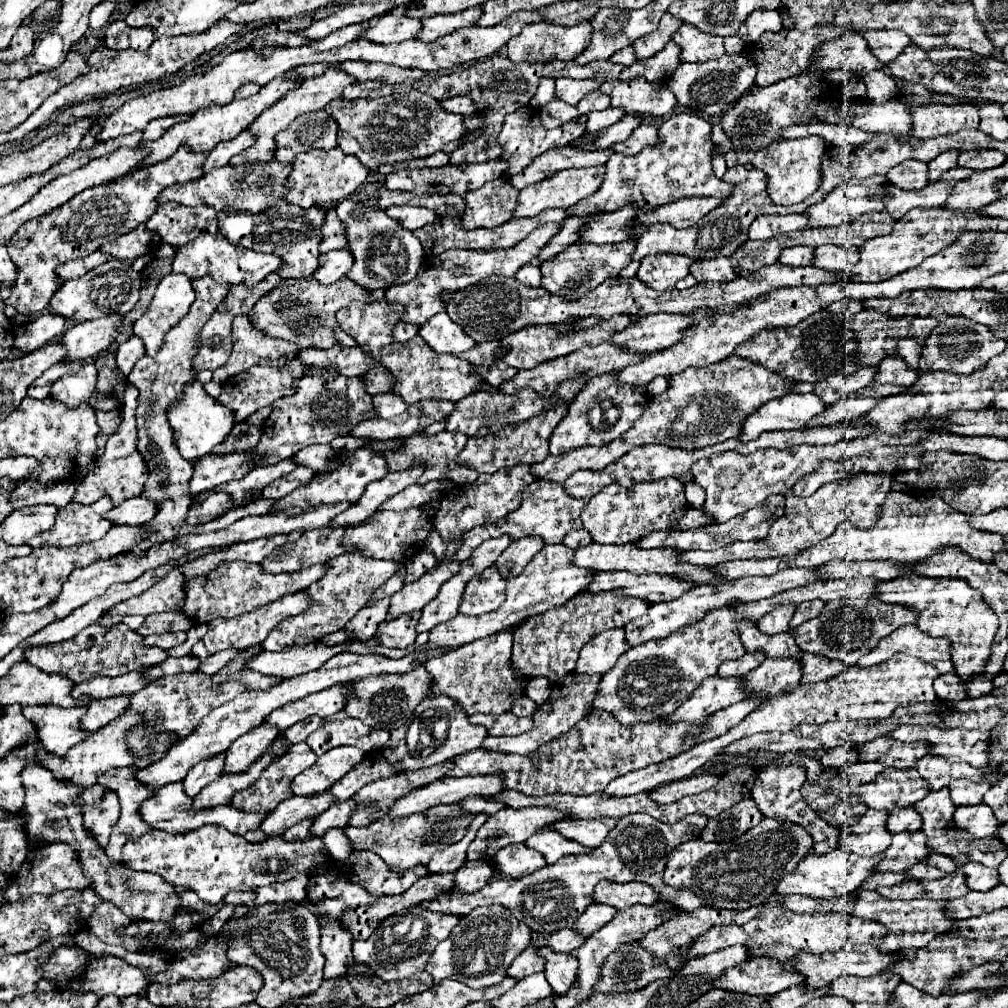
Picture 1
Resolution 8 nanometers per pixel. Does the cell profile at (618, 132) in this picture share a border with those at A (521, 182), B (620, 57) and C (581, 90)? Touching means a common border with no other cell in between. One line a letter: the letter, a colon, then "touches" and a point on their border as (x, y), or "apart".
A: touches (602, 148)
B: apart
C: apart

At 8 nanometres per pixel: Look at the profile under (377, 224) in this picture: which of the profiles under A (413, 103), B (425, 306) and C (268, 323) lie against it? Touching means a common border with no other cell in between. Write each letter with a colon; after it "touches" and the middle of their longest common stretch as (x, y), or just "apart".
A: apart
B: touches (410, 279)
C: touches (359, 285)

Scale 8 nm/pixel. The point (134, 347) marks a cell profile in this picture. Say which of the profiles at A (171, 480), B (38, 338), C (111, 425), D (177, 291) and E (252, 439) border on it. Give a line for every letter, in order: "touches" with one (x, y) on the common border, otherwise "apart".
A: touches (134, 365)
B: apart
C: apart
D: touches (142, 342)
E: apart

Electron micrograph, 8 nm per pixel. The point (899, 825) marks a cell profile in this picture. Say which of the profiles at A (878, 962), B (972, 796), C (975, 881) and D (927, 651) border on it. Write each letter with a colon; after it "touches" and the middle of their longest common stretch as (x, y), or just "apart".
A: apart
B: apart
C: apart
D: apart

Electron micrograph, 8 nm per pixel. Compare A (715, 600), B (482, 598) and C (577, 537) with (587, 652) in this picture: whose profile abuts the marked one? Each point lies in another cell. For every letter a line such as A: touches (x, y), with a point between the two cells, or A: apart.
A: touches (625, 638)
B: apart
C: apart

